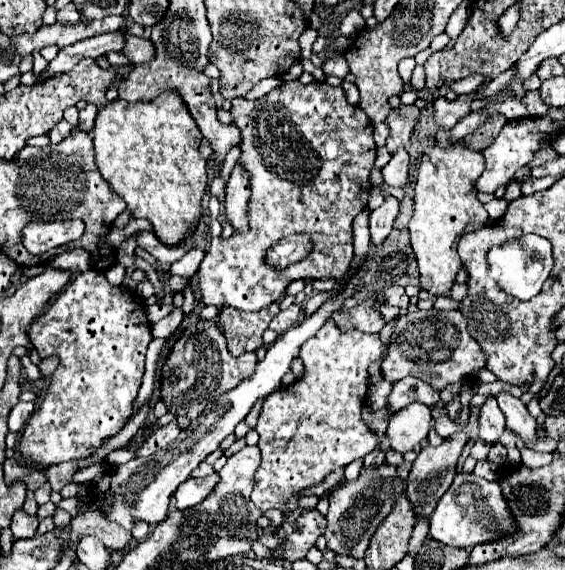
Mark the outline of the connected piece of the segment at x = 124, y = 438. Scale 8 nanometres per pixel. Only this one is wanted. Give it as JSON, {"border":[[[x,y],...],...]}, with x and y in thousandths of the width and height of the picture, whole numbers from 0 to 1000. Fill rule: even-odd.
{"border":[[[265,704],[258,705],[246,725],[235,735],[232,735],[228,742],[223,744],[207,763],[198,767],[189,779],[182,781],[170,791],[166,802],[161,805],[145,807],[136,826],[150,819],[168,816],[173,811],[182,811],[186,800],[195,791],[216,786],[228,772],[232,772],[235,765],[244,758],[244,753],[255,746],[265,719],[264,709]]]}

